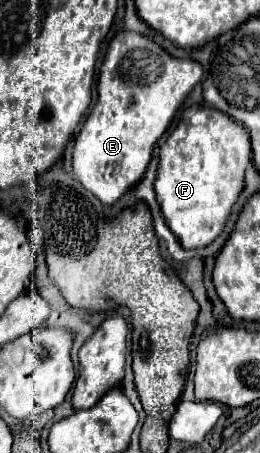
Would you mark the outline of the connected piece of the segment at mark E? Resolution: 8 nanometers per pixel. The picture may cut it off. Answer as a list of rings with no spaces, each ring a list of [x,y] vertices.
[[[120,32],[110,42],[106,58],[100,66],[98,100],[88,114],[80,134],[74,140],[74,176],[88,188],[102,204],[114,204],[128,188],[138,184],[152,158],[152,148],[168,130],[174,114],[184,104],[192,88],[202,80],[202,66],[194,60],[178,60],[164,52],[158,44],[138,32]]]

